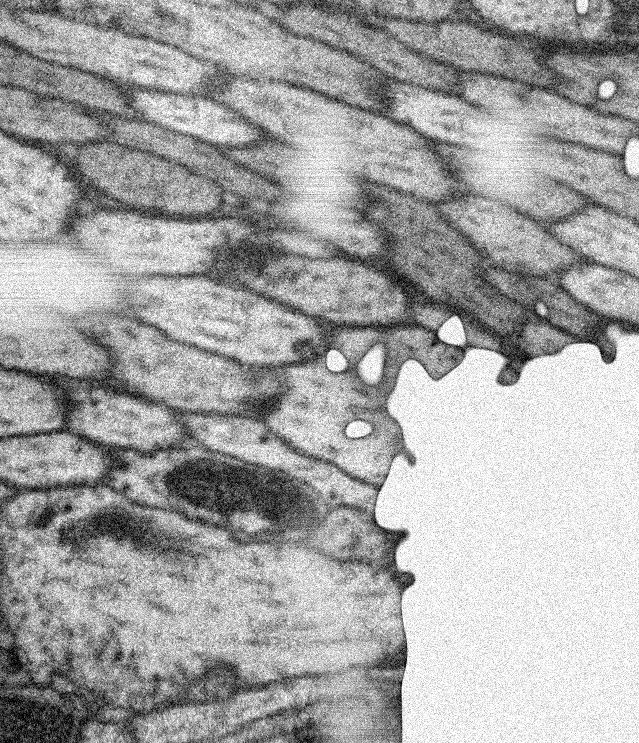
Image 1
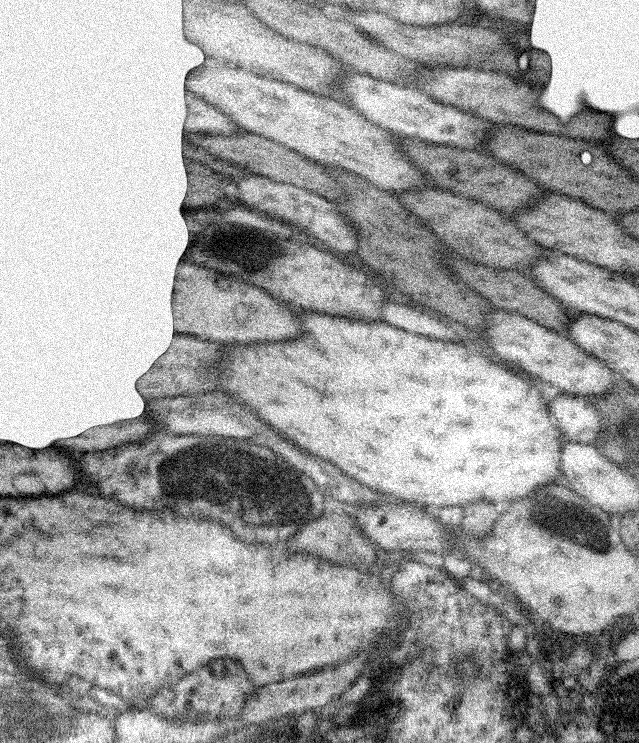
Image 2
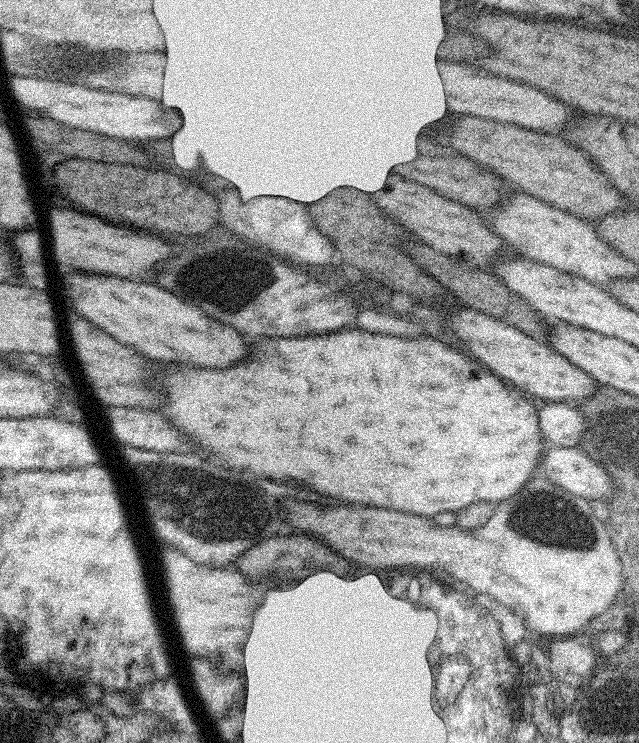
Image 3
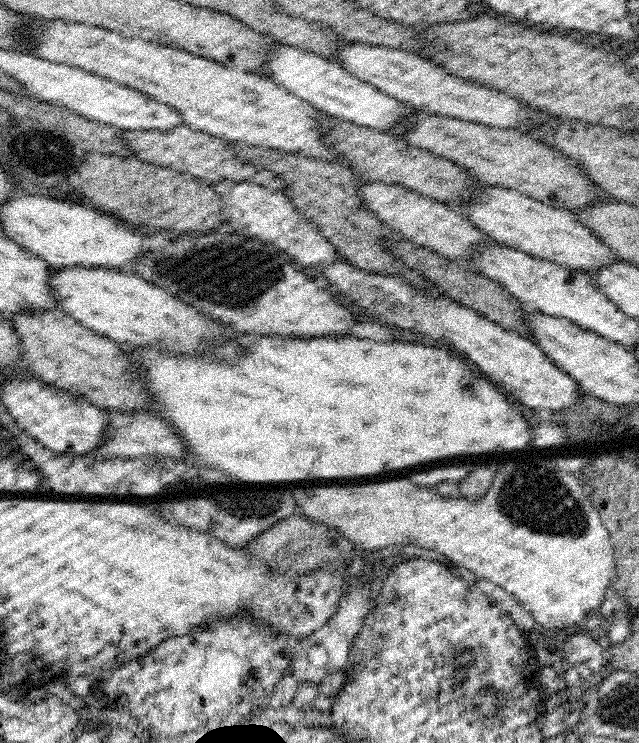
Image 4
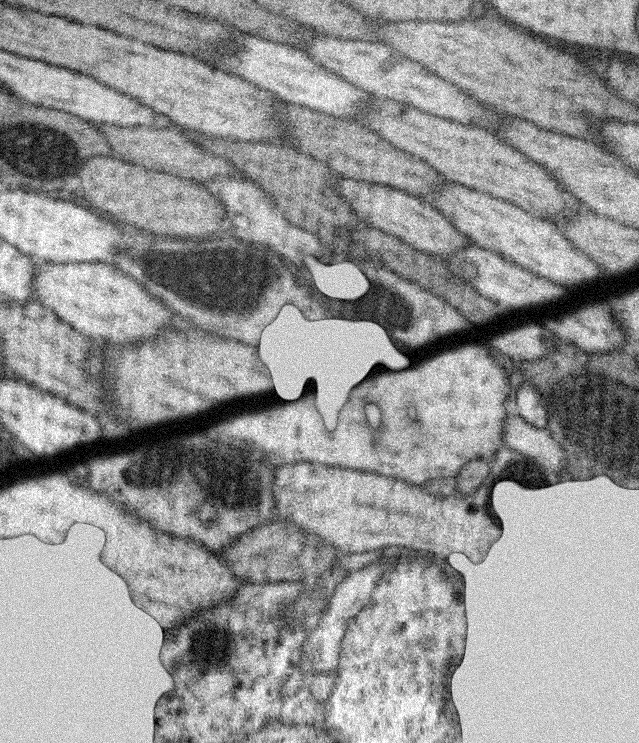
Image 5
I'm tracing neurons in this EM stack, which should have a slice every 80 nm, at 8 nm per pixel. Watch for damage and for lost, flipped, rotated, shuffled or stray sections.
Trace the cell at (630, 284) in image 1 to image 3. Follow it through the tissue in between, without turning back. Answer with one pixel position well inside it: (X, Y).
(555, 295)

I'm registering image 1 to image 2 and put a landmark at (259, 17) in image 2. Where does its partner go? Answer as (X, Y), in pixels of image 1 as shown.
(251, 12)

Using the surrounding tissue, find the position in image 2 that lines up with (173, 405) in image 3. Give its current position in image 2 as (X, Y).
(198, 382)

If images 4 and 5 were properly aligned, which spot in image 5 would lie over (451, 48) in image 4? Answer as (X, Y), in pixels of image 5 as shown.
(455, 53)

